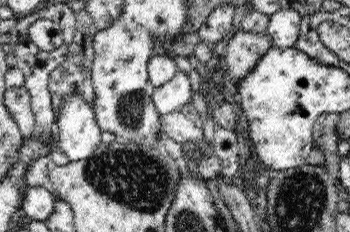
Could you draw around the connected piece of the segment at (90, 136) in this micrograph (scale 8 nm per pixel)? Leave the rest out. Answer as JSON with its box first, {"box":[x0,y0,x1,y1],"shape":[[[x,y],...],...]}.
{"box":[56,94,102,161],"shape":[[[77,94],[69,96],[56,119],[57,147],[70,161],[79,161],[95,151],[102,142],[102,129],[95,119],[94,109]]]}

